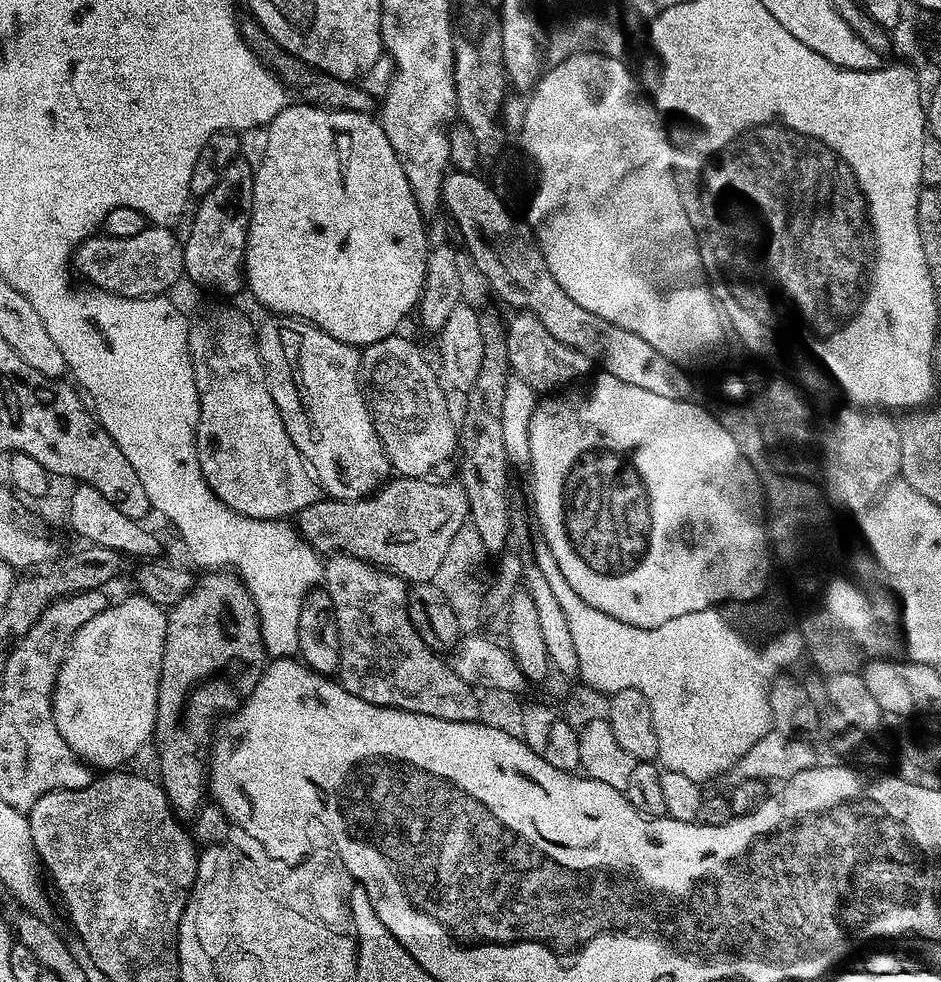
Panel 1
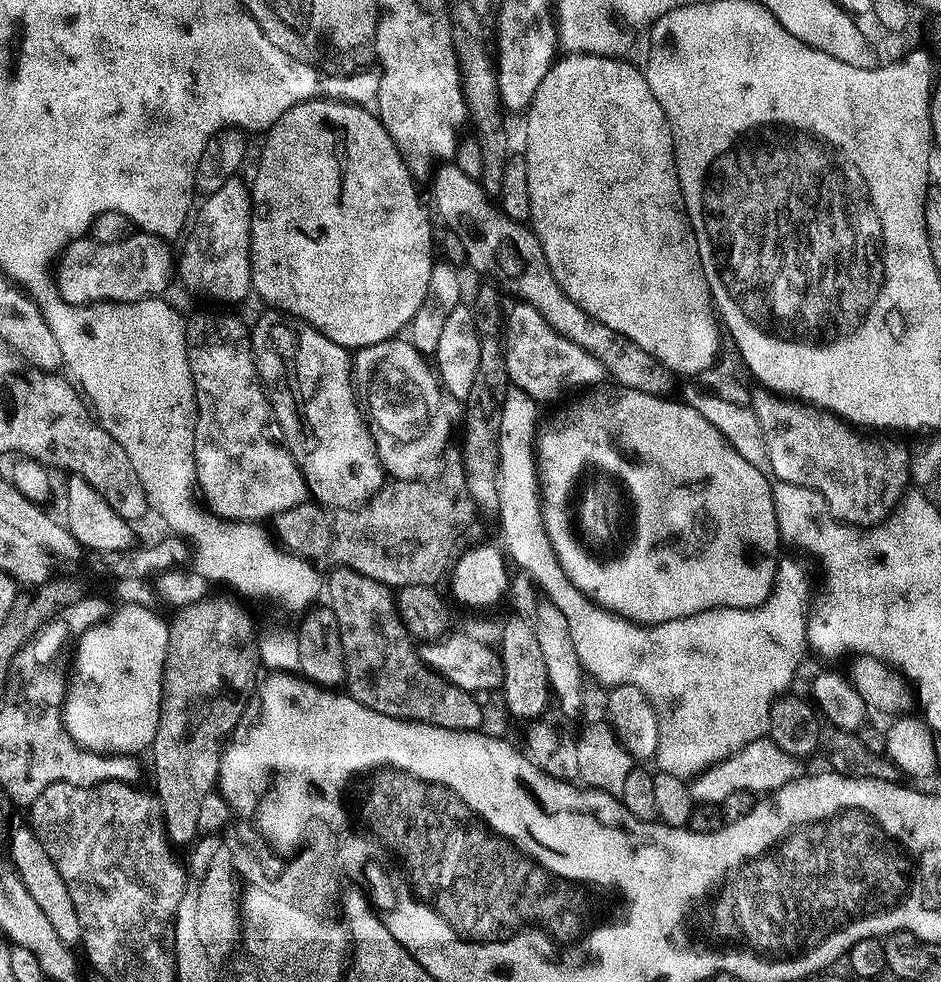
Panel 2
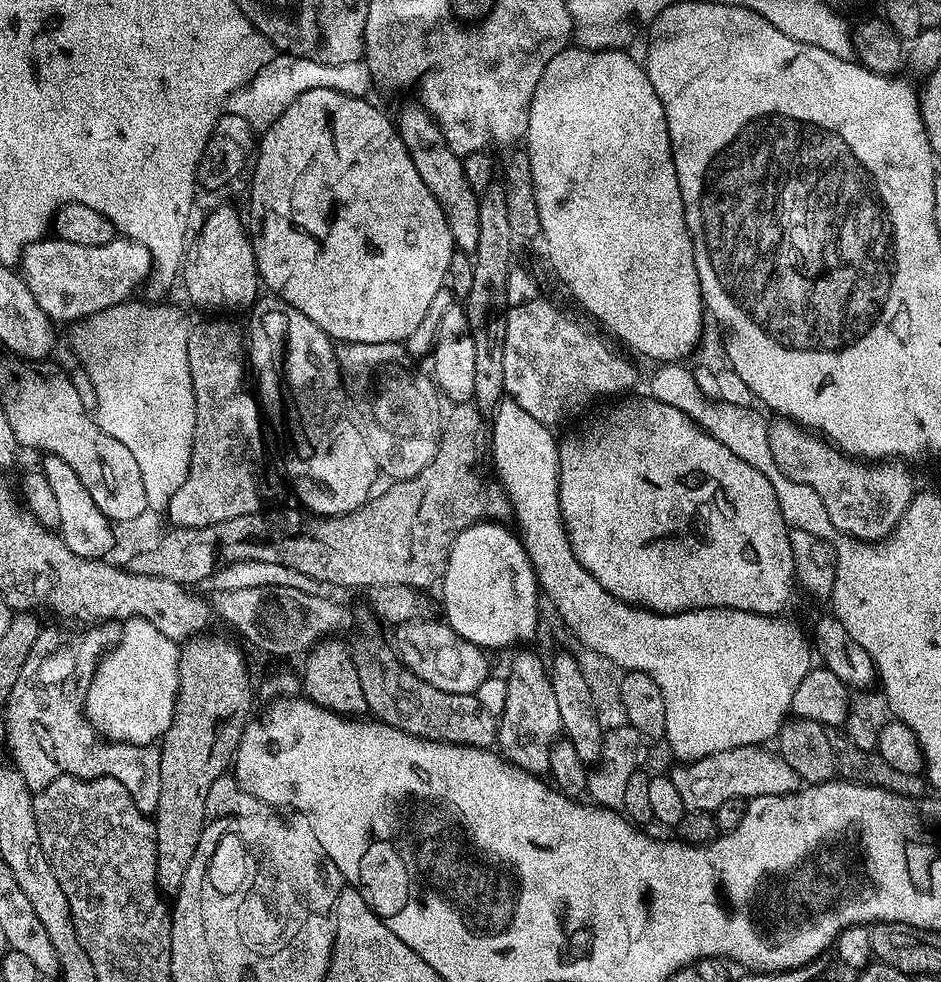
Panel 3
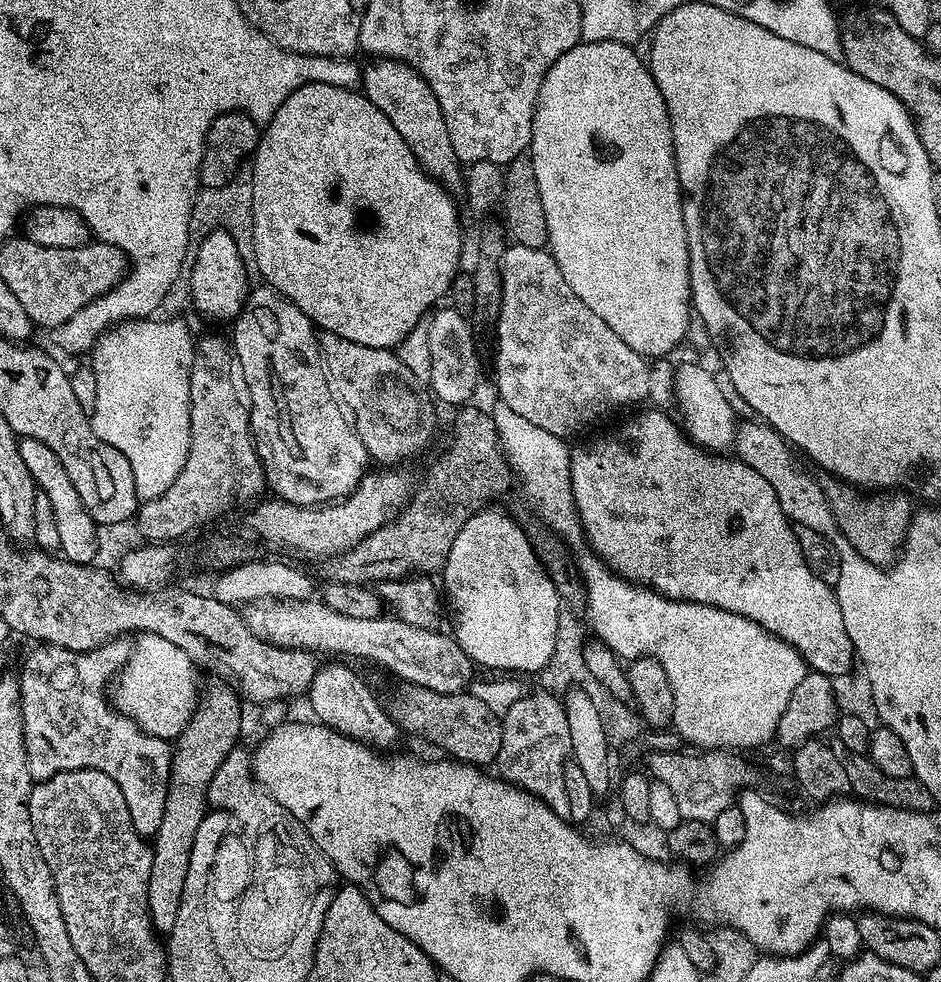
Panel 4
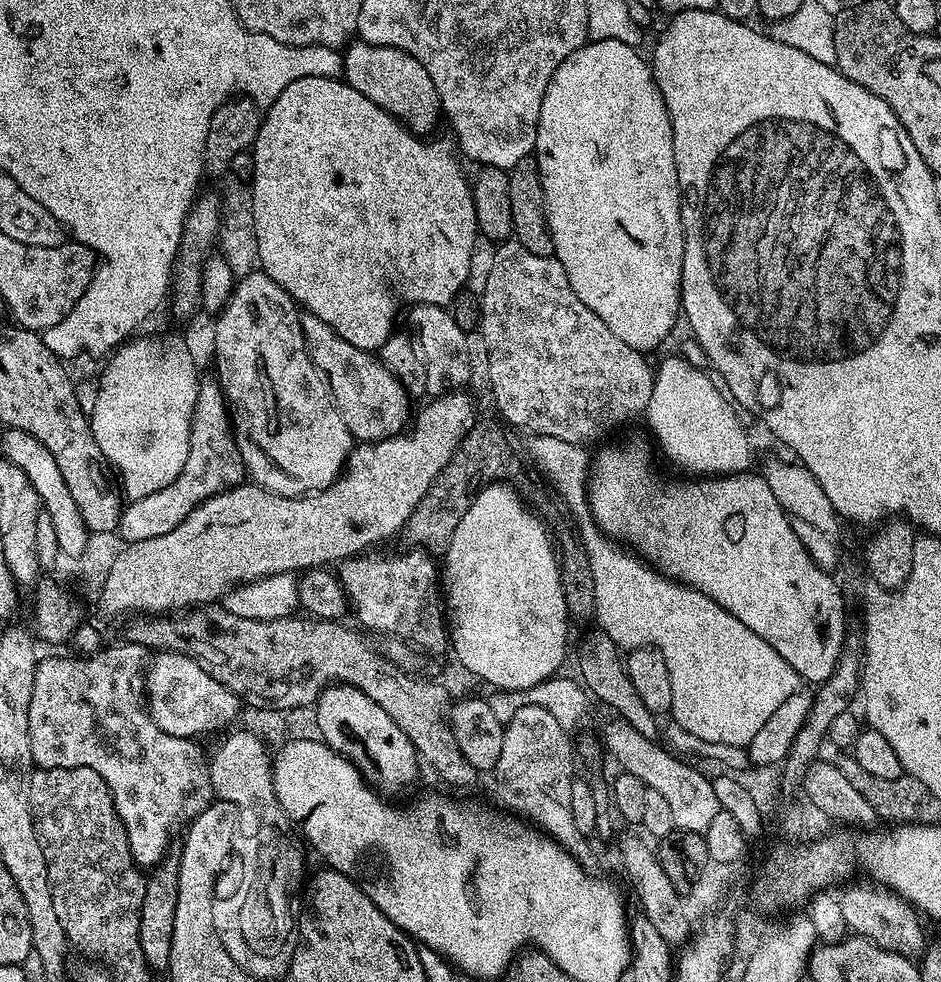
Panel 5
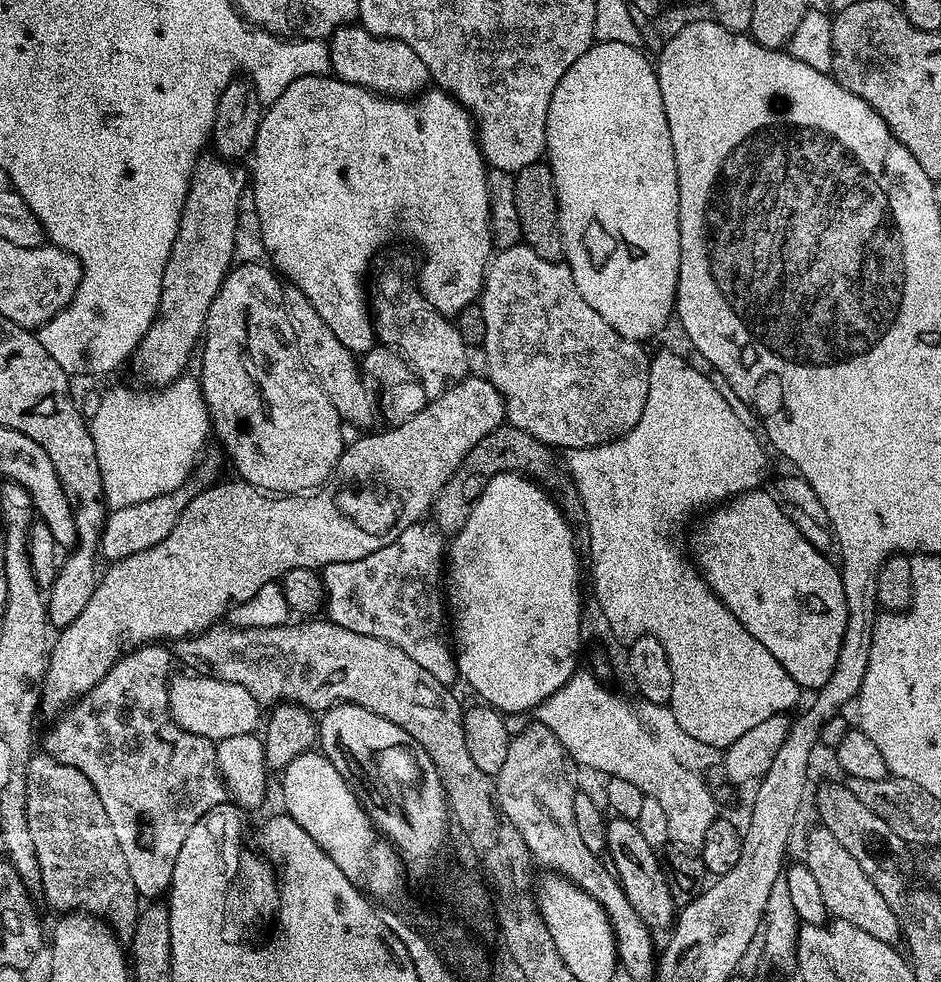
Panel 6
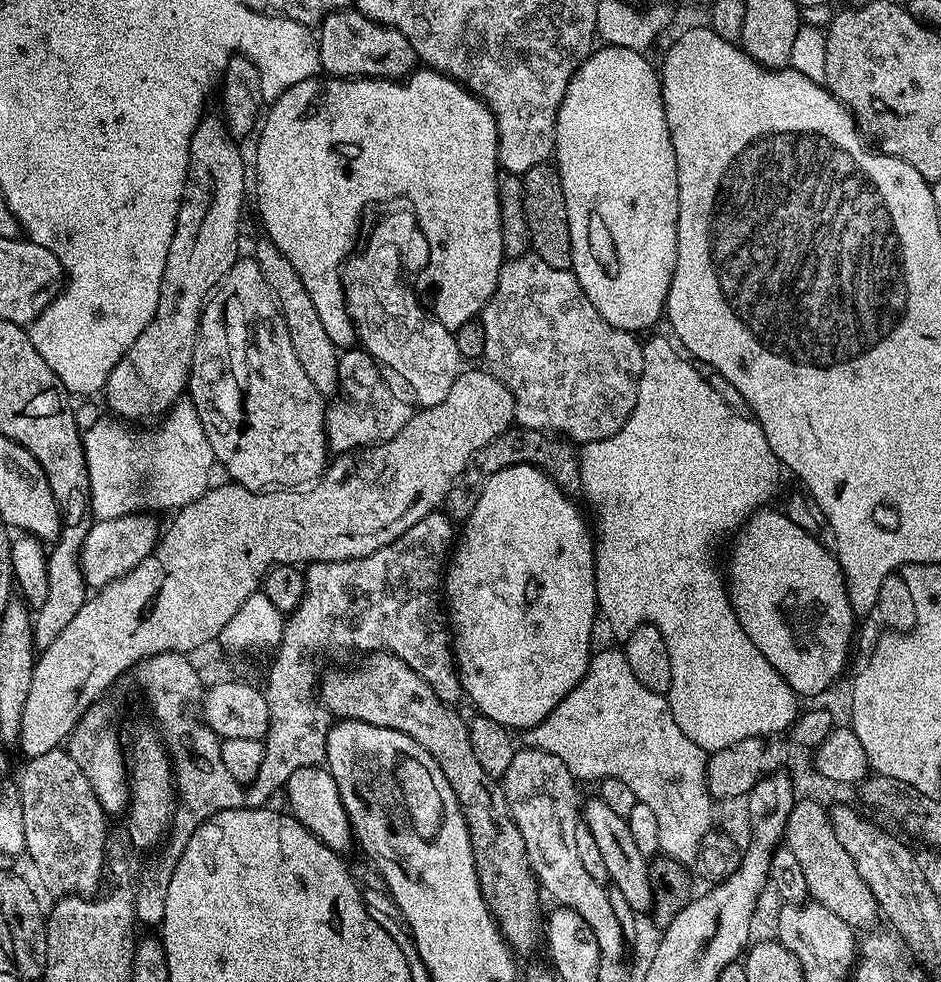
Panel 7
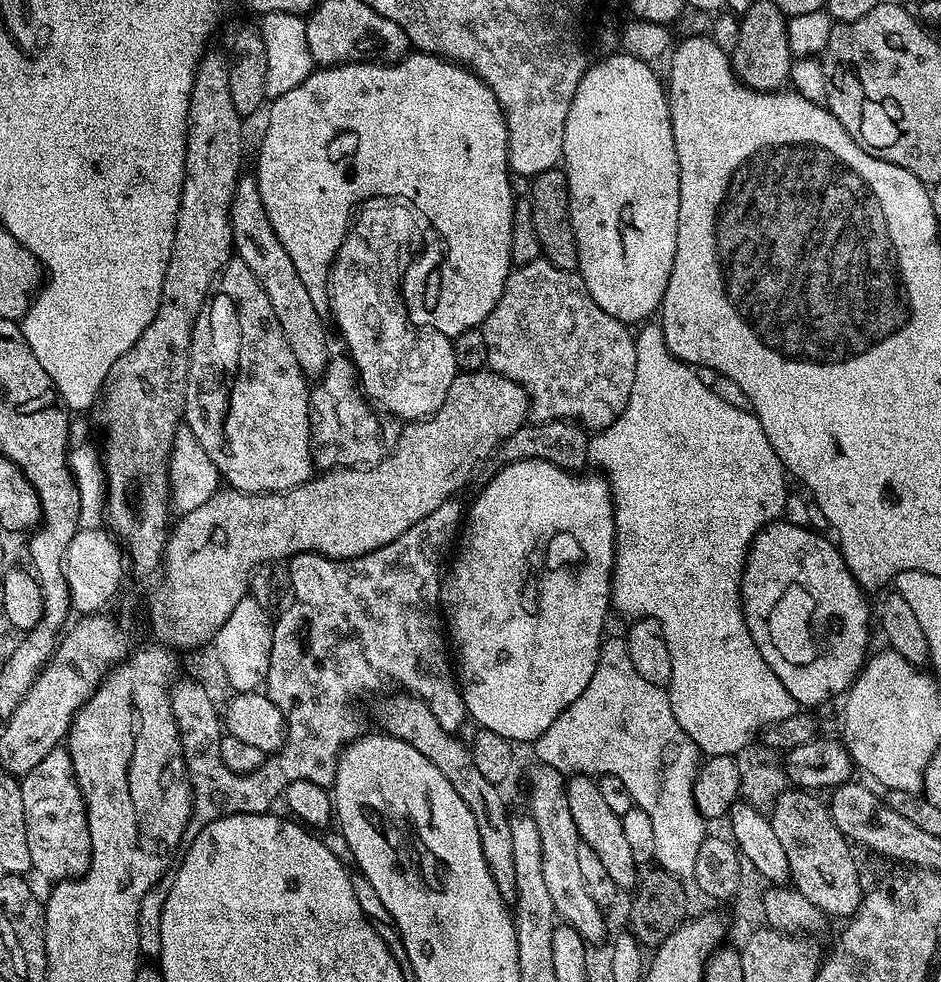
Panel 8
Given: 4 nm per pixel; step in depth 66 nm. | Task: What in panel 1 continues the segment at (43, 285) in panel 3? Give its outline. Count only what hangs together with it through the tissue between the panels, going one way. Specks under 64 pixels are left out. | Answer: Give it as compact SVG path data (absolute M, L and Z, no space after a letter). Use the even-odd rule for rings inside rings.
M149 226L142 230L142 234L134 234L134 238L118 238L107 234L93 234L75 249L74 268L77 273L85 276L89 285L104 288L119 296L147 296L159 297L167 288L175 286L184 276L184 246L181 237L172 233L168 226Z

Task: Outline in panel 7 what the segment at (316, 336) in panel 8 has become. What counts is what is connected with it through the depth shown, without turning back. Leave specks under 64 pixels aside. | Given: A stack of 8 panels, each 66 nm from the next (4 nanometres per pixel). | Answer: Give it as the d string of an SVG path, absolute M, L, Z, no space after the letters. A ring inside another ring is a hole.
M261 239L261 244L254 252L254 259L262 270L266 282L270 286L272 295L280 306L286 326L290 330L290 342L294 342L294 354L298 354L298 362L302 362L302 370L306 370L306 378L314 382L321 396L328 398L337 391L338 377L336 362L338 350L334 342L330 342L330 334L326 334L326 326L322 326L322 318L318 318L318 310L314 310L314 302L310 302L310 294L306 294L306 286L302 286L302 278L298 278L298 270L290 266L290 258L278 250L271 240Z

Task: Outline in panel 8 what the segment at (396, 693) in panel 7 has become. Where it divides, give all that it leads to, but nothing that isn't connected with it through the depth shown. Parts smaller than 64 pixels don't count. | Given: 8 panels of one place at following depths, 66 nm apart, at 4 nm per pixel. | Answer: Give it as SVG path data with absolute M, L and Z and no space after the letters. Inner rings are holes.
M396 694L400 696L388 696L376 708L376 720L381 724L383 731L390 736L399 736L400 739L410 742L418 754L423 754L442 770L446 782L454 786L458 798L470 806L470 814L474 814L474 822L478 822L478 838L482 842L482 854L490 868L490 874L498 890L503 894L515 893L514 882L514 846L510 834L510 811L504 806L504 796L501 789L490 782L478 771L476 758L471 747L468 748L459 739L459 735L447 732L440 725L438 718L424 700L419 700L411 694Z

